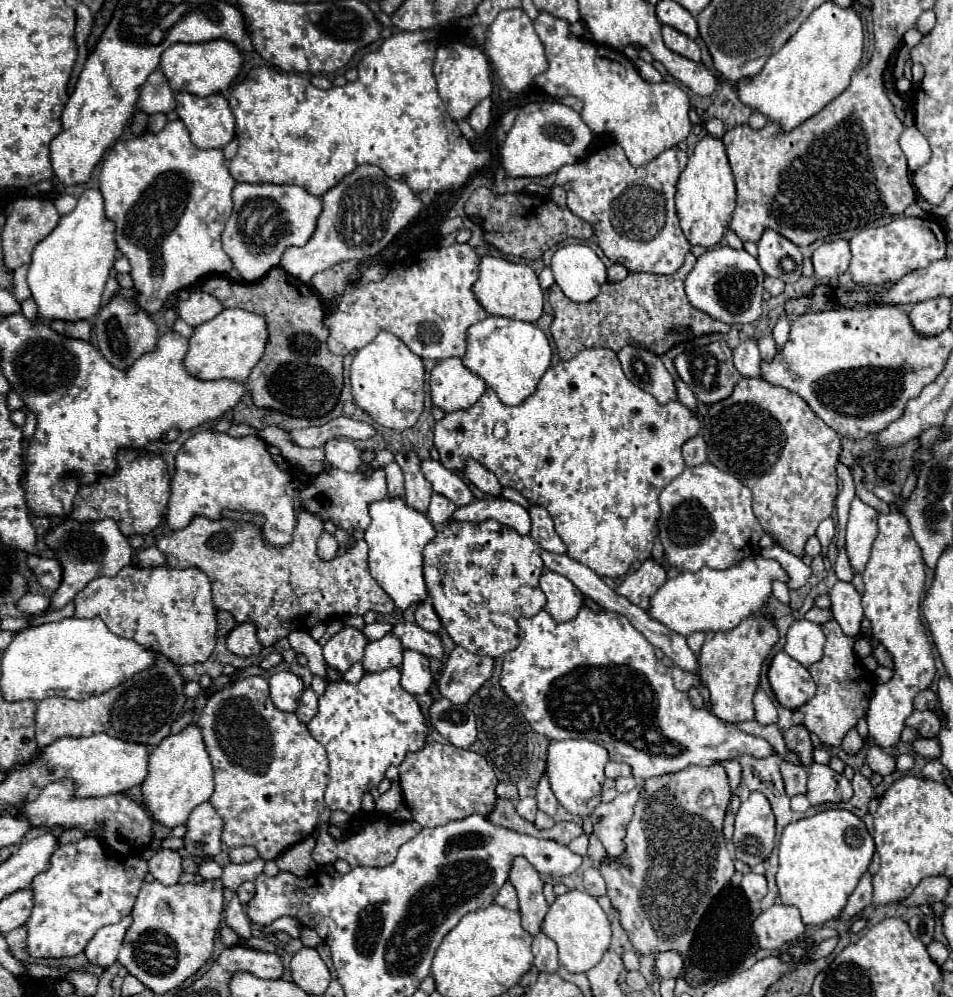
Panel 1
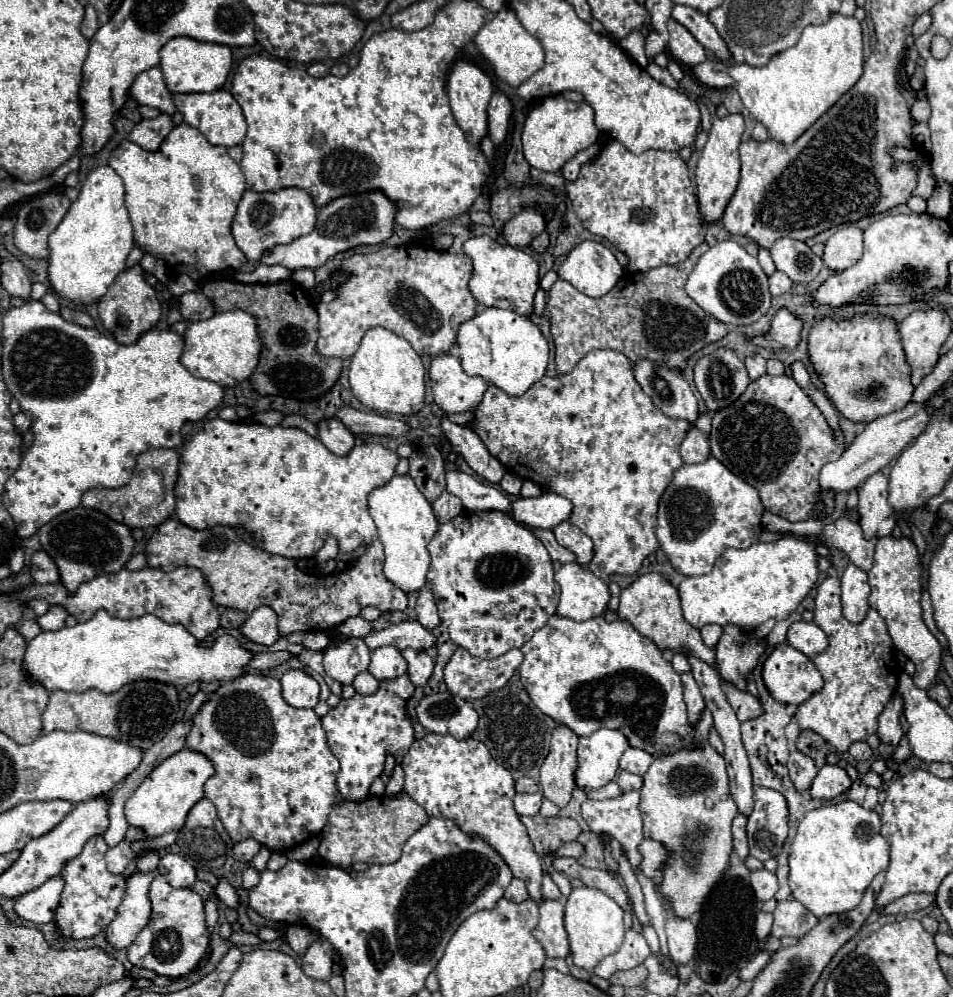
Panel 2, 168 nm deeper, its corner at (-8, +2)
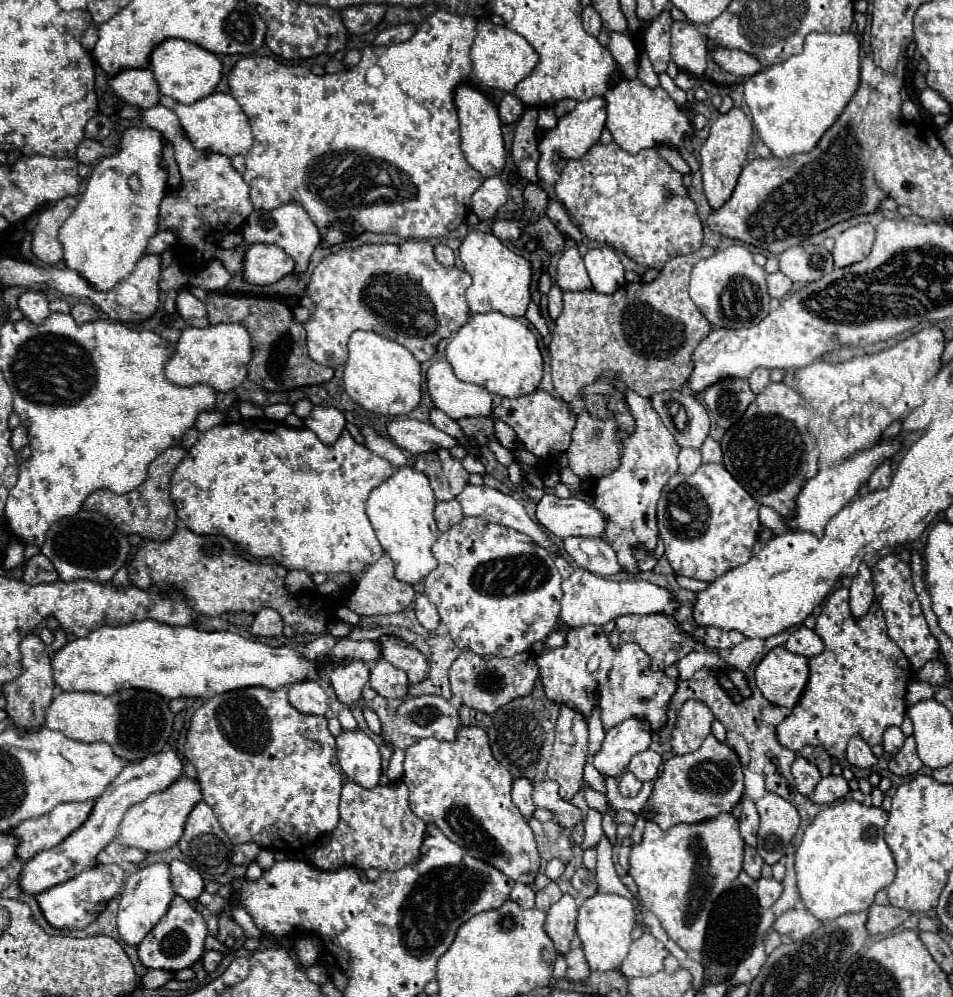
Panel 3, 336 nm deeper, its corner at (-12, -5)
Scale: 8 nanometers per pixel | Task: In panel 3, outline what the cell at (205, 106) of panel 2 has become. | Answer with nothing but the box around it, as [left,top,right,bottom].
[159,92,253,158]

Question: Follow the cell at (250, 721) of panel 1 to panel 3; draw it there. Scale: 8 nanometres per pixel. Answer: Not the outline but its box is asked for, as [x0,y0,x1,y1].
[183,686,343,850]

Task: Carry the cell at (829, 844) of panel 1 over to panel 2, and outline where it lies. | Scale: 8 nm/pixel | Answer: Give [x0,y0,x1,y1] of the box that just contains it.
[787,801,889,919]

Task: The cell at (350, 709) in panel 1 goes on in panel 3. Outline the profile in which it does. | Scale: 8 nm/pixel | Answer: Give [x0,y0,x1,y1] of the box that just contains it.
[337,730,379,788]

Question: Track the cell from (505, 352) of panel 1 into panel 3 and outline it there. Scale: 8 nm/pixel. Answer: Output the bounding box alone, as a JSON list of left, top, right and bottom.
[445,312,543,398]

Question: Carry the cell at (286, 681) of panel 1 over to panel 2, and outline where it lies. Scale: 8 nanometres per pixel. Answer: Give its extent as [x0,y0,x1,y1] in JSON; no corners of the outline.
[281,671,319,709]

